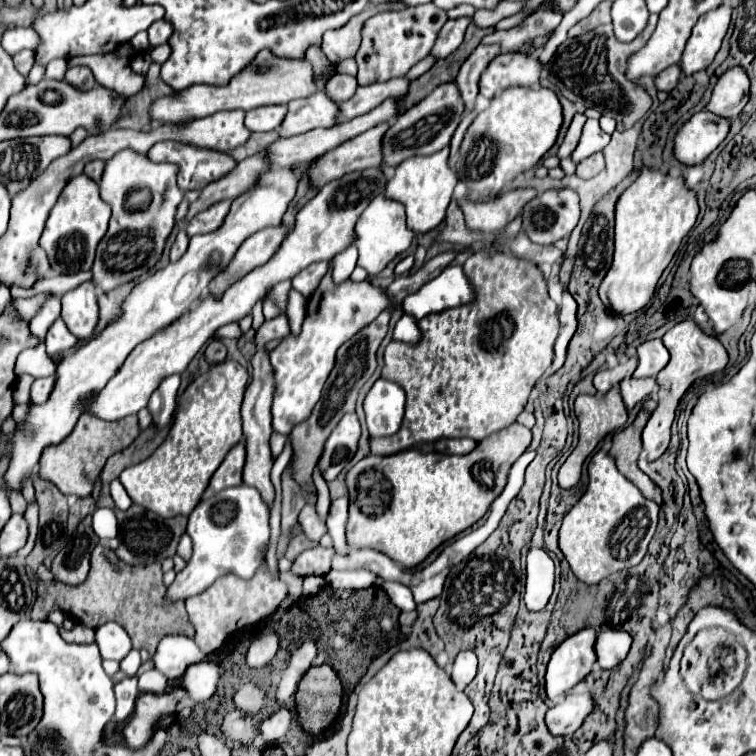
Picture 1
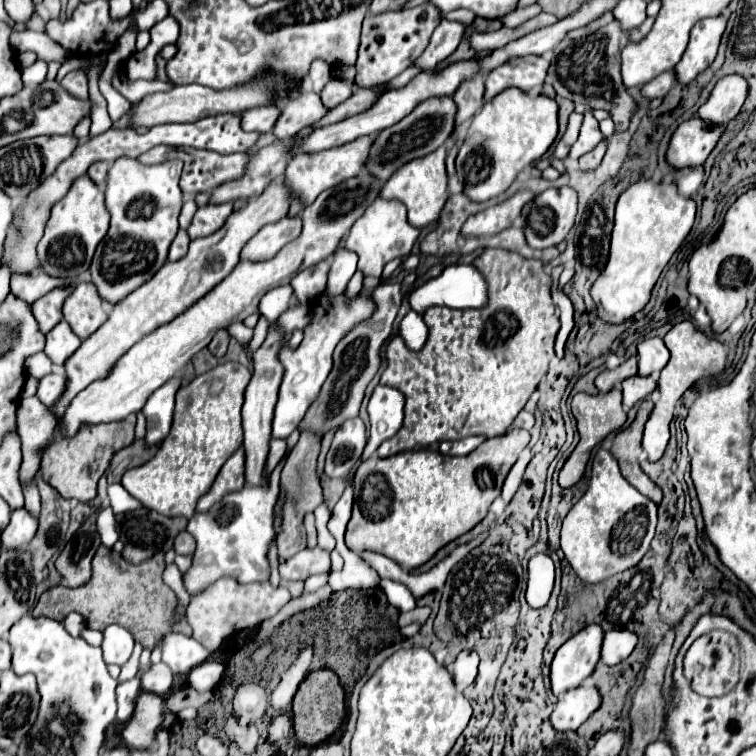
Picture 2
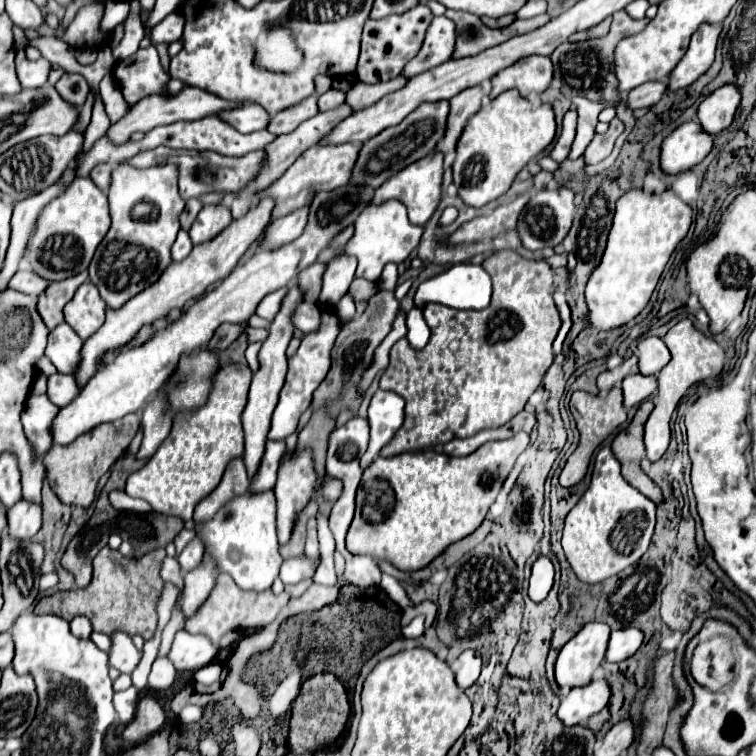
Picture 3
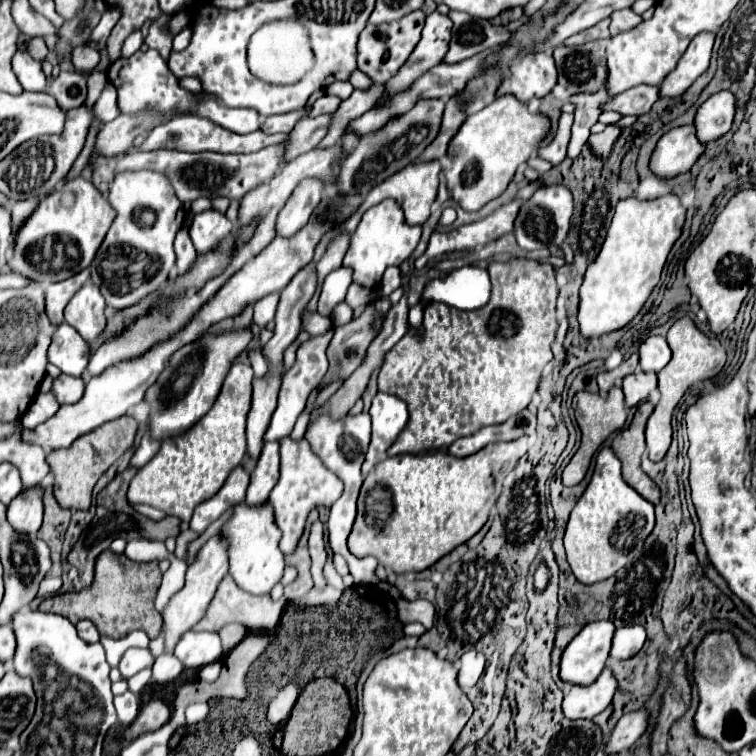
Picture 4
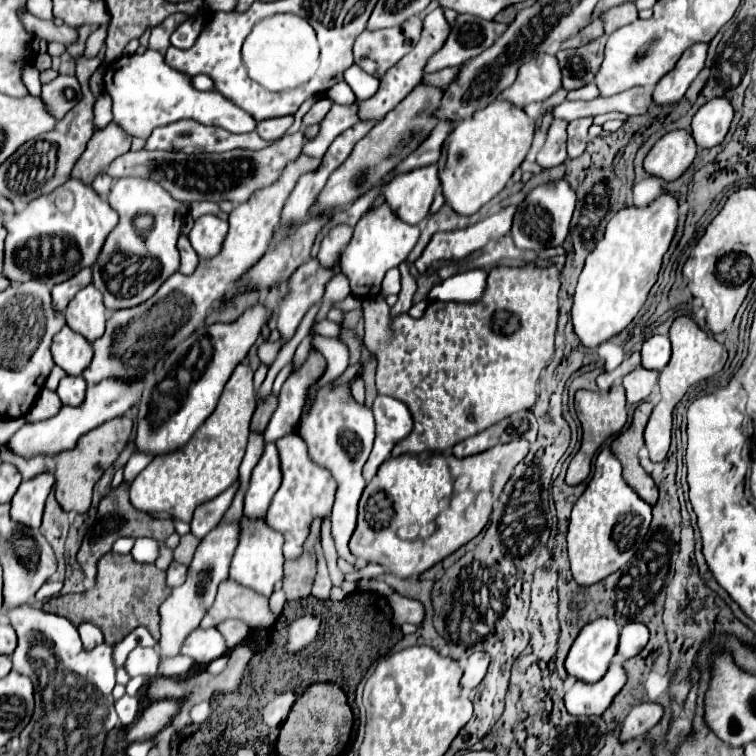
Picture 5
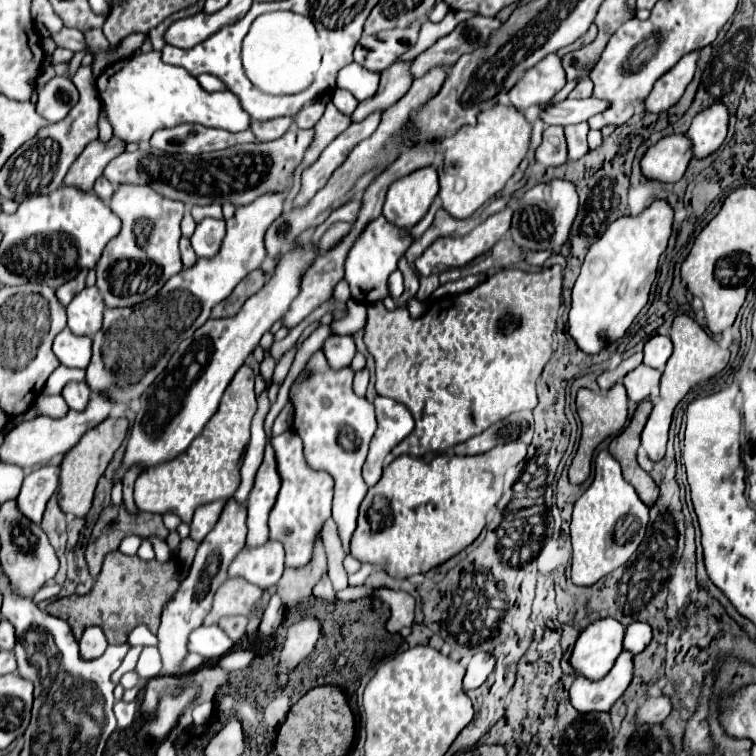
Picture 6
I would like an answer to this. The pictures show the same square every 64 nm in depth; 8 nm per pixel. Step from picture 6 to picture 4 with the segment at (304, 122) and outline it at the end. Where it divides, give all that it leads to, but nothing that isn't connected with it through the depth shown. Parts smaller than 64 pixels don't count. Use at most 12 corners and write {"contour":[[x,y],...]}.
{"contour":[[320,96],[312,106],[310,118],[332,114],[340,98]]}

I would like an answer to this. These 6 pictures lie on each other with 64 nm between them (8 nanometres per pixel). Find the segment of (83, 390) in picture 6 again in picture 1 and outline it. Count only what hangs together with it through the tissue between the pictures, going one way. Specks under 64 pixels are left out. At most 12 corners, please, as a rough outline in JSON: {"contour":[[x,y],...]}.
{"contour":[[56,376],[34,380],[30,402],[44,404],[52,394]]}

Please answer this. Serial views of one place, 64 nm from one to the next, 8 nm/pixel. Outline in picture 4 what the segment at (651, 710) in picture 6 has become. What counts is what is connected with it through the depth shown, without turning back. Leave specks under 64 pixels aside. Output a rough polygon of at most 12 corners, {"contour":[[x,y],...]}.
{"contour":[[628,712],[606,750],[626,752],[650,726],[650,712]]}

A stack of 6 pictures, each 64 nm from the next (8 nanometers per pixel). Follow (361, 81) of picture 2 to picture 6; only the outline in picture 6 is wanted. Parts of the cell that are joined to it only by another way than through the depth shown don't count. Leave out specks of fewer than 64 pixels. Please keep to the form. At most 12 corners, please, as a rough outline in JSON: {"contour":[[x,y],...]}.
{"contour":[[420,24],[362,36],[354,62],[386,70],[416,44]]}

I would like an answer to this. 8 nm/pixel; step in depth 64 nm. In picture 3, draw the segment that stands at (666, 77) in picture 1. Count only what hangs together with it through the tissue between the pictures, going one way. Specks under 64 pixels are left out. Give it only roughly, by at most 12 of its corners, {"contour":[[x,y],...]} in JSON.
{"contour":[[646,82],[630,90],[630,110],[650,108],[666,92],[666,82]]}

